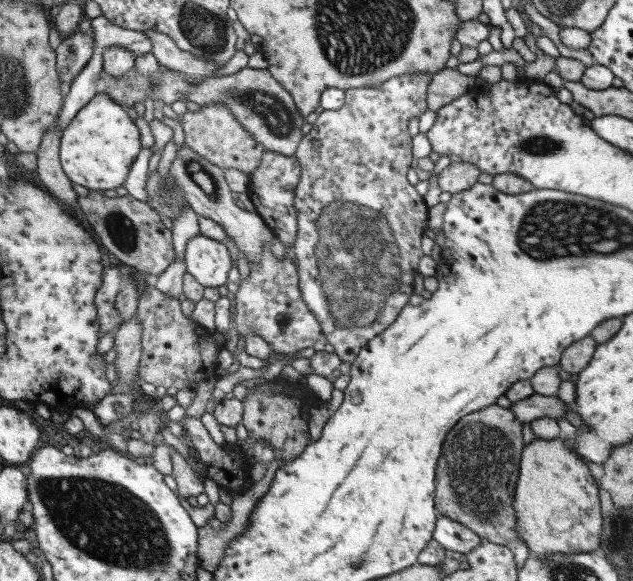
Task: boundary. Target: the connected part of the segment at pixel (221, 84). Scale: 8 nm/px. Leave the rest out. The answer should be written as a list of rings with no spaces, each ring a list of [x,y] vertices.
[[[161,67],[153,74],[153,77],[138,72],[130,76],[125,74],[115,80],[115,89],[104,94],[110,100],[124,106],[133,106],[136,102],[144,103],[147,98],[161,101],[169,106],[176,101],[188,100],[200,106],[210,103],[222,103],[229,106],[235,118],[255,136],[255,140],[260,145],[264,145],[265,150],[275,153],[294,155],[305,135],[302,133],[302,126],[306,118],[301,115],[291,95],[275,80],[268,69],[245,67],[234,74],[205,78],[199,85],[189,84],[176,71],[165,67]]]

